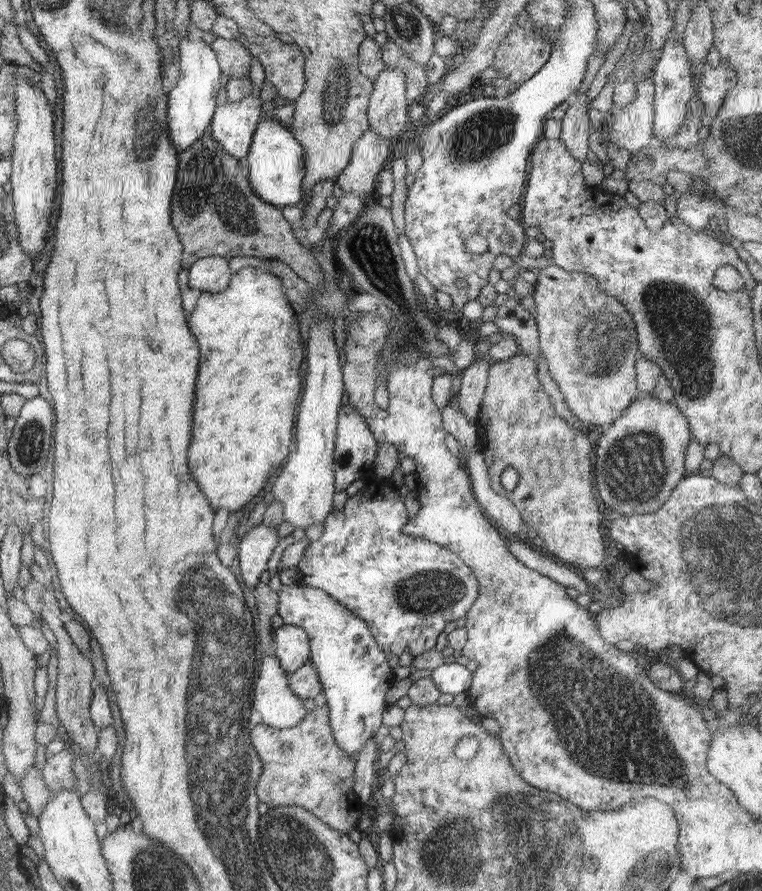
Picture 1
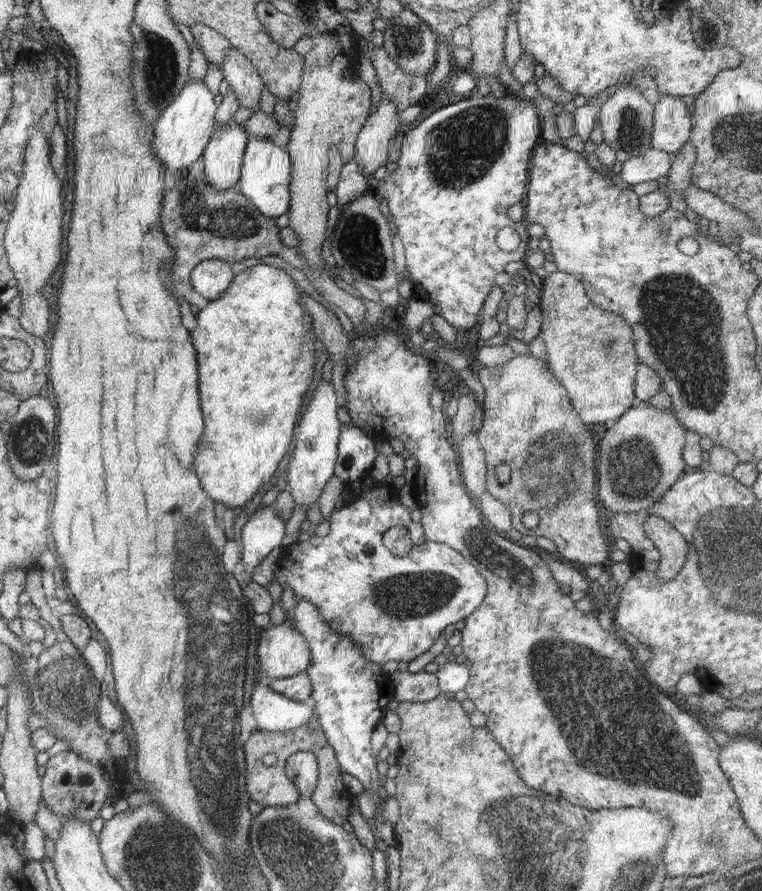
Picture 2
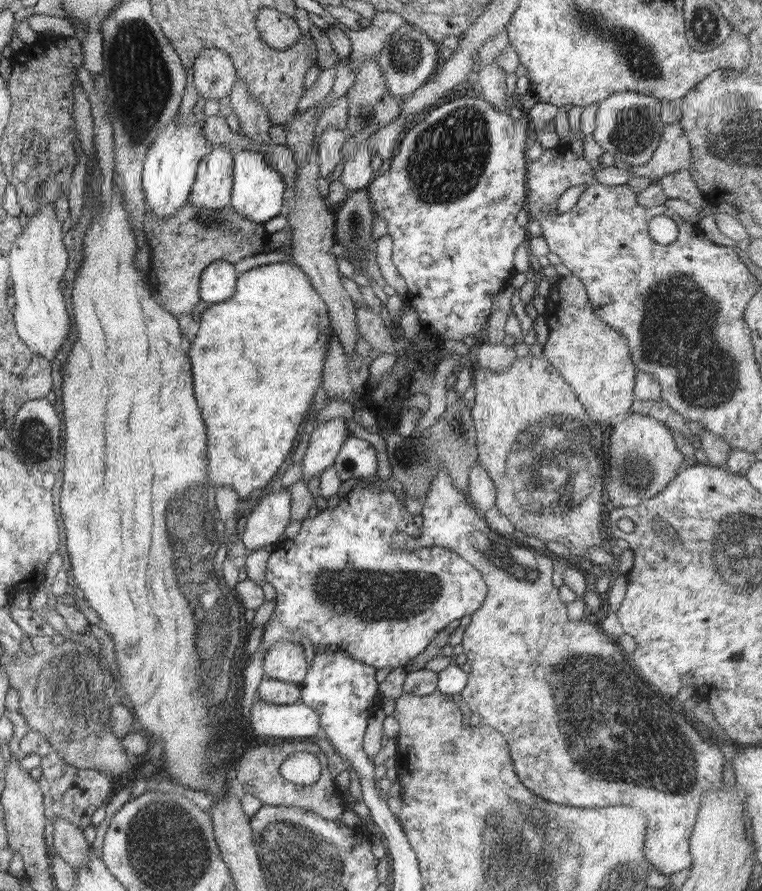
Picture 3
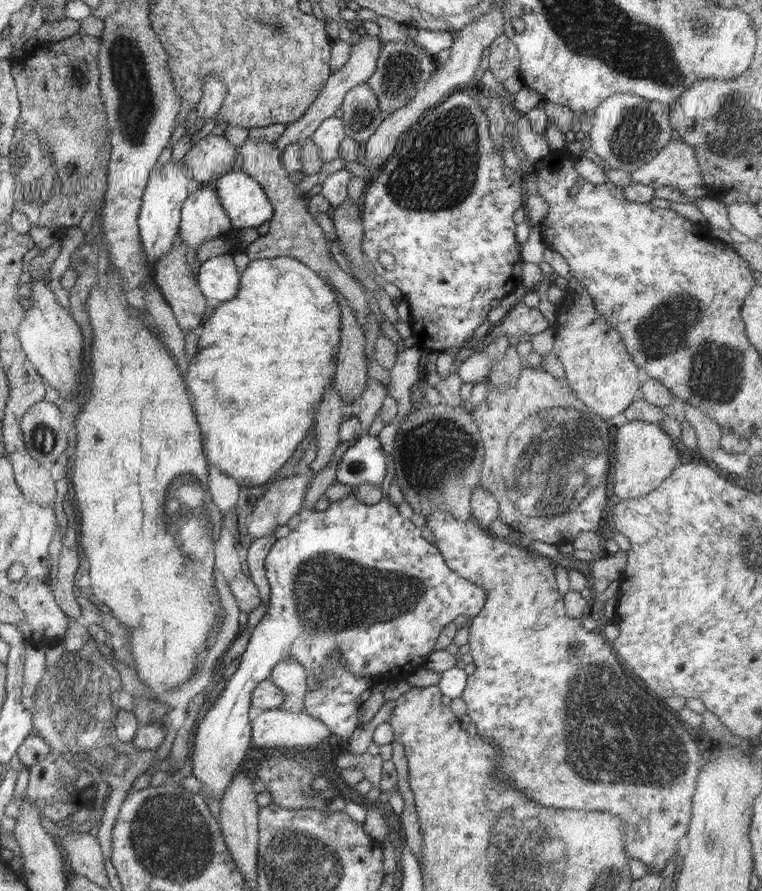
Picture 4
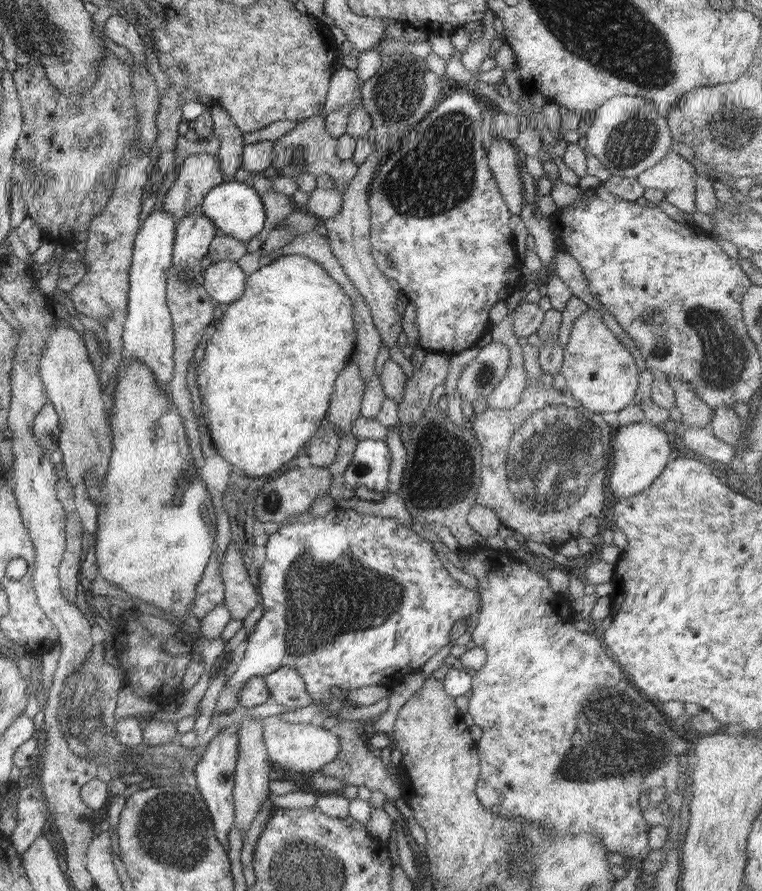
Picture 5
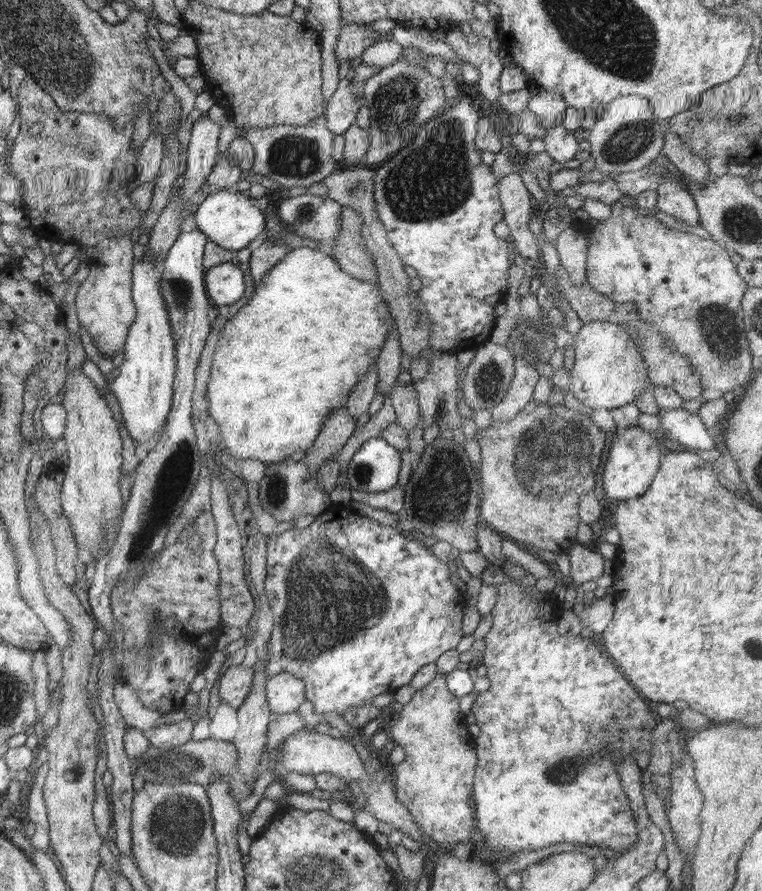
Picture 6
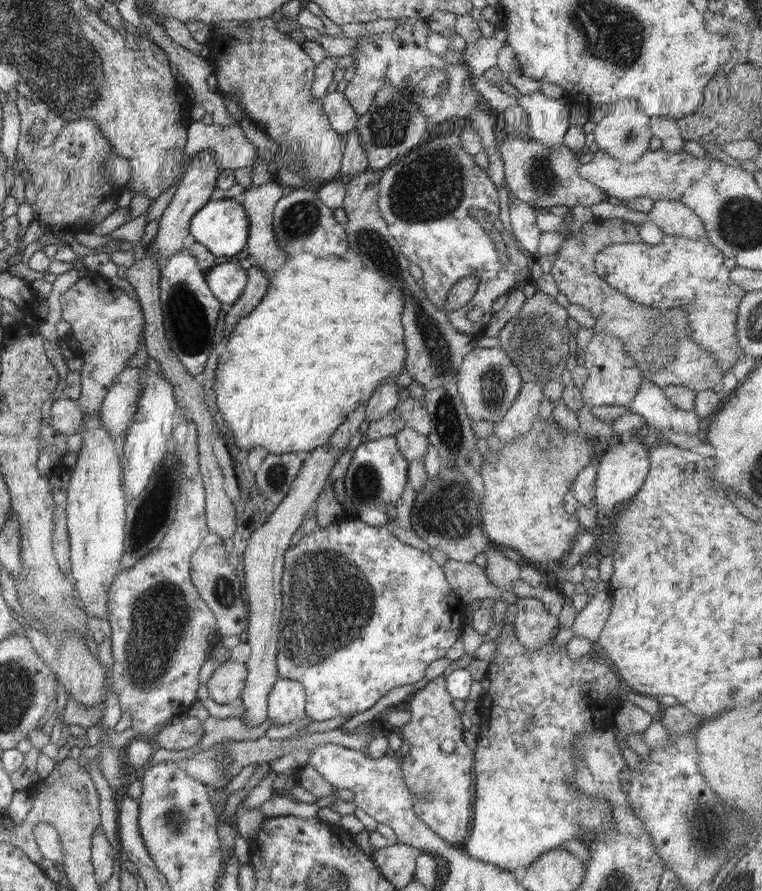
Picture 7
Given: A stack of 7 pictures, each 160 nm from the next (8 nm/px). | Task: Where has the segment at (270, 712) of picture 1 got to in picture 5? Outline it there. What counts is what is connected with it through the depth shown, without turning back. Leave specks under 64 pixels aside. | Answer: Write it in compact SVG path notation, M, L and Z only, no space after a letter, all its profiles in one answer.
M273 715L263 718L263 739L271 762L276 762L284 770L294 770L312 775L326 763L332 762L342 753L342 742L334 731L324 729L318 722L292 724Z

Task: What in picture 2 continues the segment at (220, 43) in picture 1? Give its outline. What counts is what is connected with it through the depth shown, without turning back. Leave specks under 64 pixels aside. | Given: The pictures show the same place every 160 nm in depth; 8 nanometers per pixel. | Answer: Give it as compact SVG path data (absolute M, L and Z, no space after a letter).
M230 46L220 67L224 80L236 93L240 107L255 113L260 111L260 95L265 85L256 66L252 65L240 51Z

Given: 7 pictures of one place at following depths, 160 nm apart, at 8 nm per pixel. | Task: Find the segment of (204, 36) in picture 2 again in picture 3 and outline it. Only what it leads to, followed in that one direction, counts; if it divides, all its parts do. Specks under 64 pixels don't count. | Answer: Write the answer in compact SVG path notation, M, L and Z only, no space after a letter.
M208 47L204 49L198 58L195 58L194 65L194 85L199 98L208 101L210 99L219 100L227 97L234 87L237 73L232 65L230 55Z

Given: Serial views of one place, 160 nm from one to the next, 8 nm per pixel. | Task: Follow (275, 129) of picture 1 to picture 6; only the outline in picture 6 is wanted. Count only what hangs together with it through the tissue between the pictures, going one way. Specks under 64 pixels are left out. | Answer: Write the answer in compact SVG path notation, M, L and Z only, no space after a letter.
M236 189L208 194L198 202L194 216L197 229L207 236L208 241L215 242L224 250L232 251L242 250L256 238L262 238L266 224L265 214L250 203L248 194Z

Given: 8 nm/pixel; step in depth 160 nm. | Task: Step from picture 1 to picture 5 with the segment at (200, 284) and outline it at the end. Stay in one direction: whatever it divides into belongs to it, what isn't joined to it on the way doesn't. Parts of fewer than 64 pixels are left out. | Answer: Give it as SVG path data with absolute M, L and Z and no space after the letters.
M212 261L205 269L204 284L201 286L218 304L230 304L243 295L246 279L237 262Z

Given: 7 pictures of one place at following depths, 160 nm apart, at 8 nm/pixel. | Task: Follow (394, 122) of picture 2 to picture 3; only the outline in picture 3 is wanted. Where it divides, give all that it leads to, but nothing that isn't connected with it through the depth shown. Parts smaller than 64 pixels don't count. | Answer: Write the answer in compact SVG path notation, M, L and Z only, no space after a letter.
M367 140L356 145L354 153L348 161L345 162L342 168L342 175L339 180L348 191L356 191L365 189L370 185L370 182L376 177L376 173L370 166L369 146Z

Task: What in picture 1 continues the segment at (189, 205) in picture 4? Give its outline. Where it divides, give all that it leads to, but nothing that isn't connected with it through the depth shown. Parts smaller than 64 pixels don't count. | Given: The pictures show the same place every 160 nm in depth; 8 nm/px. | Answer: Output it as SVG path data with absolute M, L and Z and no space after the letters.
M251 94L240 102L226 102L216 108L209 130L223 152L234 158L247 156L254 131L261 122L261 100L258 94Z

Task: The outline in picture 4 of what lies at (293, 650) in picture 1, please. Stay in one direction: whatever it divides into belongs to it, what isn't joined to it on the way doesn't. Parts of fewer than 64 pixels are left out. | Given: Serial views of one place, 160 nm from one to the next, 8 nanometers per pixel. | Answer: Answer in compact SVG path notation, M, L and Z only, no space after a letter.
M282 659L271 670L269 679L285 694L285 700L280 706L282 710L295 712L304 709L304 698L309 690L307 676L307 669L292 659Z

